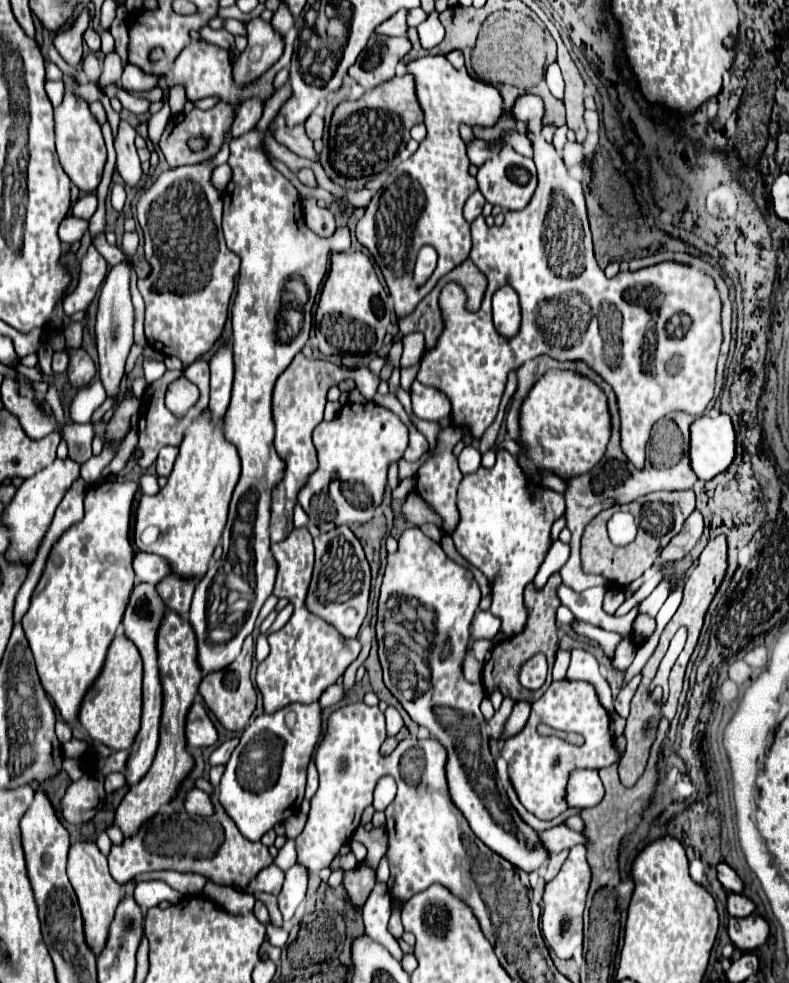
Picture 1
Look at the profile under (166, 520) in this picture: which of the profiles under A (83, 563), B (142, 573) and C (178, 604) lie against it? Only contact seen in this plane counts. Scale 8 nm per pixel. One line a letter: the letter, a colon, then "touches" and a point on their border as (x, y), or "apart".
A: touches (134, 545)
B: touches (158, 556)
C: touches (185, 577)

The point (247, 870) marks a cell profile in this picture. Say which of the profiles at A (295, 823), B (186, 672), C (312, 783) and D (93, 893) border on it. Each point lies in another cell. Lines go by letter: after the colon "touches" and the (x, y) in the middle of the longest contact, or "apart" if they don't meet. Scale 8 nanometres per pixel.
A: apart
B: touches (141, 826)
C: apart
D: touches (111, 874)

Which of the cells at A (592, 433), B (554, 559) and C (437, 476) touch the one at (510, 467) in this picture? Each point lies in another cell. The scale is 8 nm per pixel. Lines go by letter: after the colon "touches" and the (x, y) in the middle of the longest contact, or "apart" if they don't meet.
A: touches (526, 475)
B: touches (543, 562)
C: touches (456, 505)

